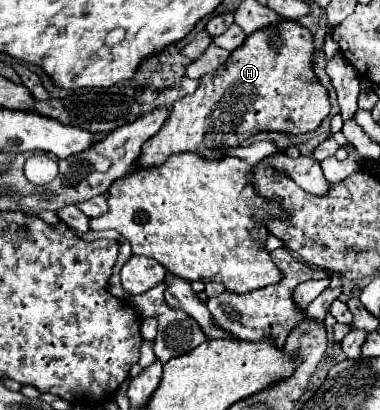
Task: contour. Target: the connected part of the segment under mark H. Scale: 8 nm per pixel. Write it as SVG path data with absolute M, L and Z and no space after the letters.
M281 20L277 26L267 26L245 38L245 46L239 46L231 52L231 58L225 62L217 74L205 74L199 80L199 88L191 96L183 96L173 102L169 122L157 132L155 138L145 142L139 166L159 166L171 154L177 152L201 152L205 158L223 158L225 148L239 146L245 138L263 130L279 130L289 134L313 132L323 118L327 118L331 104L329 92L313 72L313 34L309 28L301 26L295 20Z

